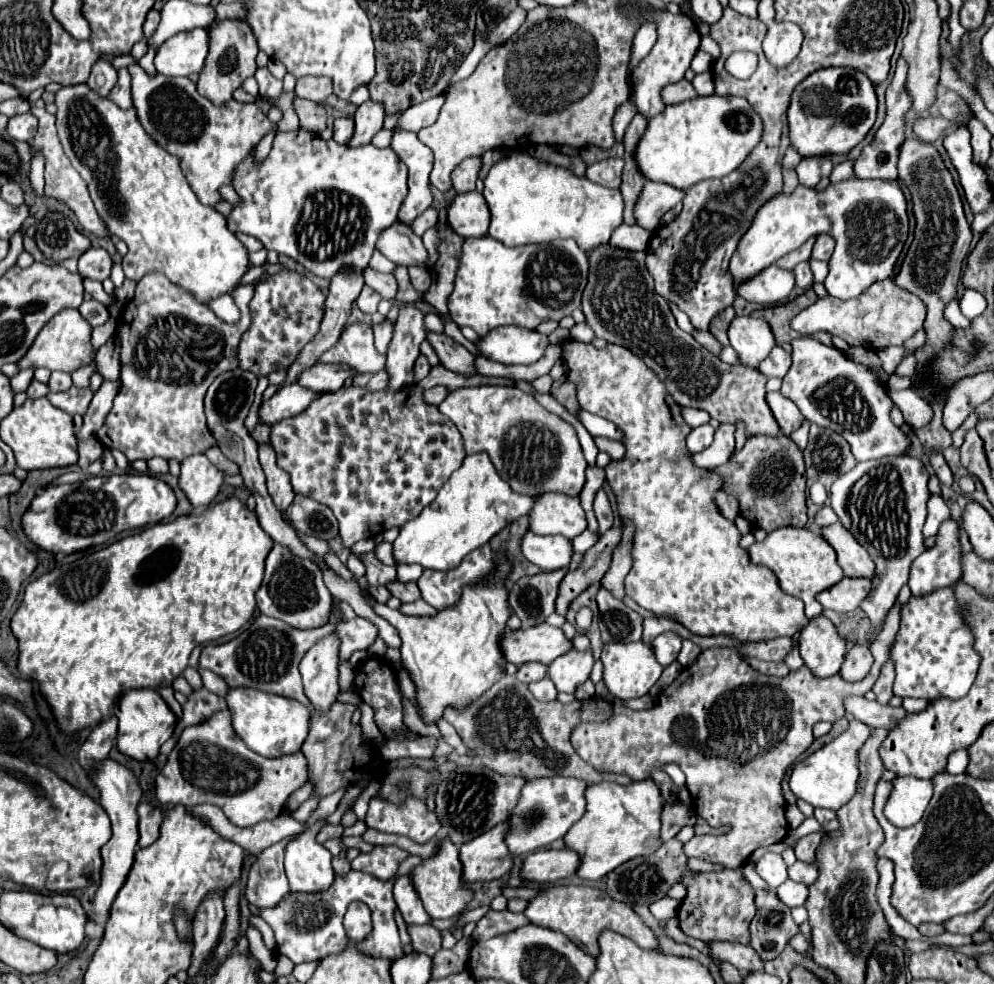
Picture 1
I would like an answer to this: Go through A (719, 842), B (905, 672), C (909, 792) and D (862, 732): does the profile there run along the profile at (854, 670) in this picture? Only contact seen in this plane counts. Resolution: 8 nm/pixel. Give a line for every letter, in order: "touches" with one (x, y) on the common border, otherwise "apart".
A: touches (865, 675)
B: apart
C: apart
D: apart

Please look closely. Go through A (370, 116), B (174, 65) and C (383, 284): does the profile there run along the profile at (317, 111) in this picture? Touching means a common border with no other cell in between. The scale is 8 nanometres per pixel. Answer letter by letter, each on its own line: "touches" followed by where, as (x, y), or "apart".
A: apart
B: apart
C: apart

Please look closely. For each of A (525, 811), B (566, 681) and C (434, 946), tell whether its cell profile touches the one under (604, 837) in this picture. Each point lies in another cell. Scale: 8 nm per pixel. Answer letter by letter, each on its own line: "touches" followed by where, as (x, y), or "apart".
A: touches (582, 814)
B: apart
C: apart

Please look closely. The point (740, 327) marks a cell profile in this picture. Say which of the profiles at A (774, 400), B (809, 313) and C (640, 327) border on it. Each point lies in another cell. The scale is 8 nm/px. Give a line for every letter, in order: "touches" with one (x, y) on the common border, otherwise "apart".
A: apart
B: apart
C: touches (749, 365)

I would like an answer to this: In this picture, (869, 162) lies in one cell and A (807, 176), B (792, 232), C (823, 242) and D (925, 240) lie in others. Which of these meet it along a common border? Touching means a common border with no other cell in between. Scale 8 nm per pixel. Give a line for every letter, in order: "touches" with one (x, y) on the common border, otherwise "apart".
A: apart
B: touches (875, 178)
C: apart
D: touches (897, 159)

